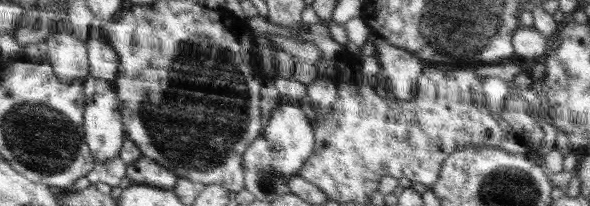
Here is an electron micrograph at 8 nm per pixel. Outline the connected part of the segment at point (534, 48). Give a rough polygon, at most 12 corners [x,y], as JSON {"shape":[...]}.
{"shape":[[521,25],[512,35],[521,59],[547,56],[552,37]]}

